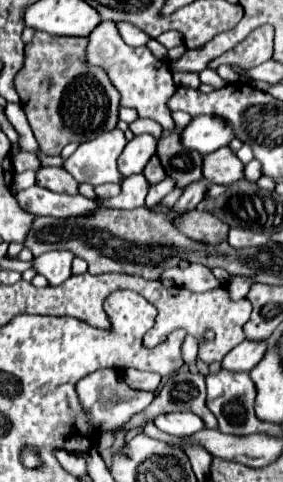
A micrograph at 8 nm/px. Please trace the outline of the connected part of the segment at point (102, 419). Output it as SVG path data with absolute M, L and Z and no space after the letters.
M97 370L95 374L89 374L87 378L83 378L77 386L77 394L79 400L83 402L85 410L89 410L91 420L97 426L121 426L123 422L127 422L133 414L139 414L141 410L145 410L153 398L155 392L141 392L141 390L131 390L119 372L115 370Z

